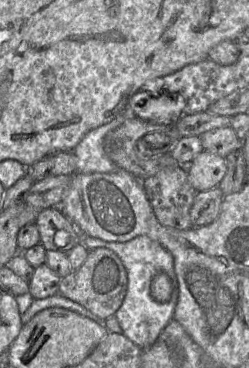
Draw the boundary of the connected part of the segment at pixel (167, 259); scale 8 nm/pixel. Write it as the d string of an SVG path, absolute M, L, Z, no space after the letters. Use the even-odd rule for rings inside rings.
M83 236L83 245L88 251L106 248L115 252L121 259L128 276L127 293L115 317L122 329L122 334L141 348L149 348L159 338L162 331L174 317L177 303L176 278L171 253L148 236L138 236L128 242L105 242L91 236ZM158 273L166 273L173 281L174 291L169 302L159 303L151 295L151 282Z

